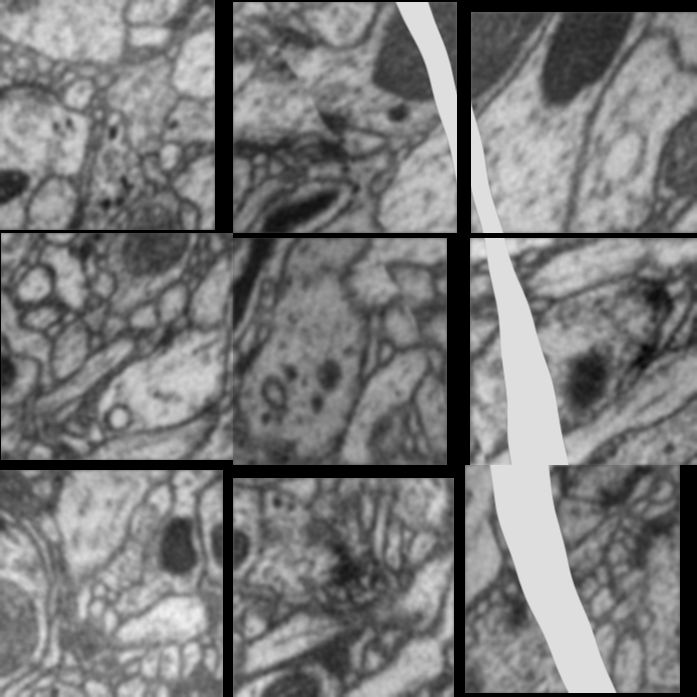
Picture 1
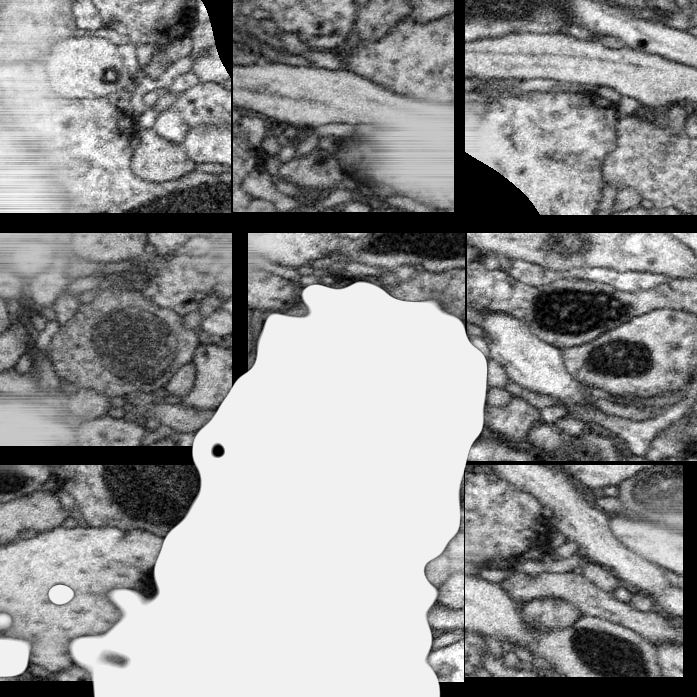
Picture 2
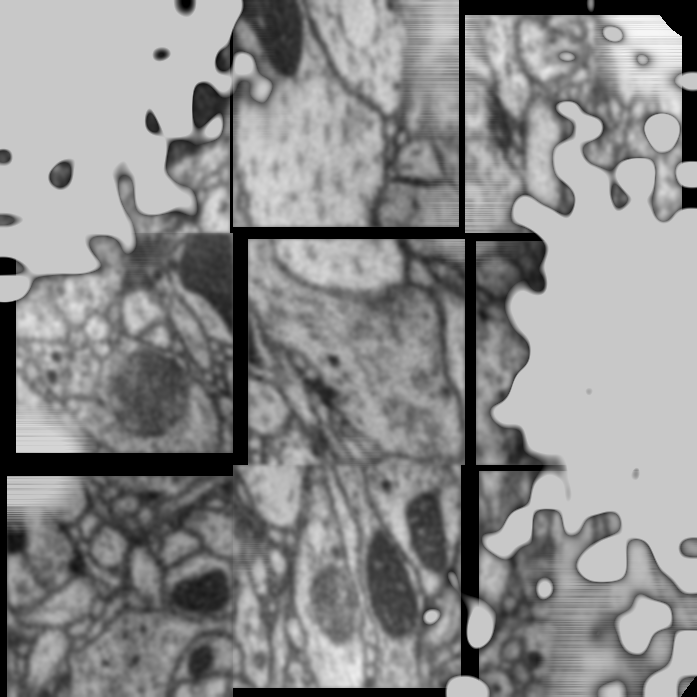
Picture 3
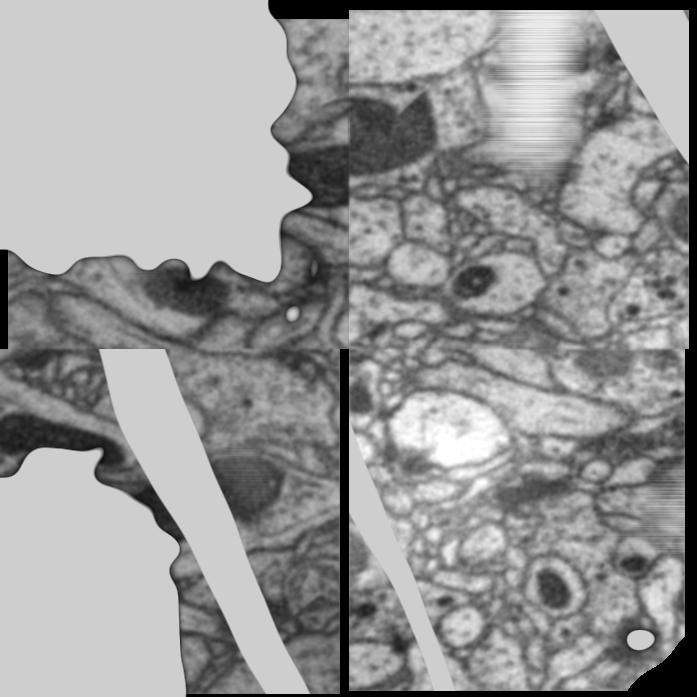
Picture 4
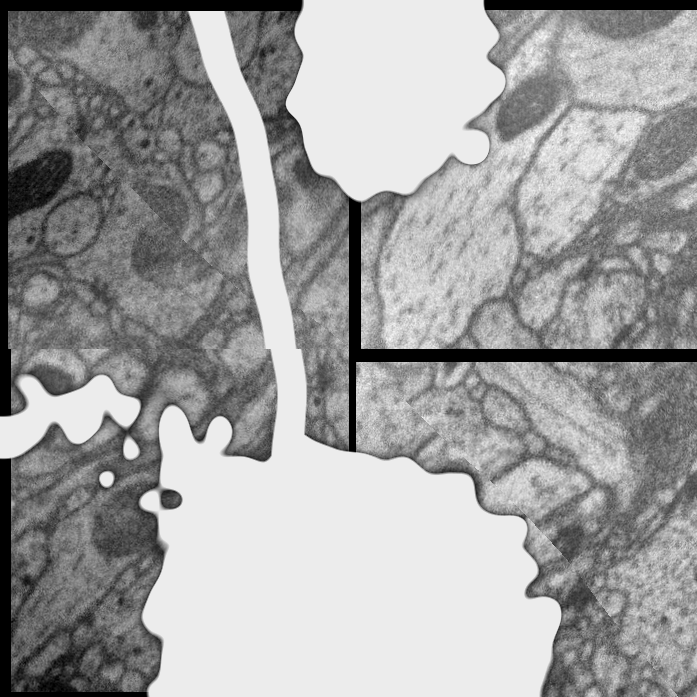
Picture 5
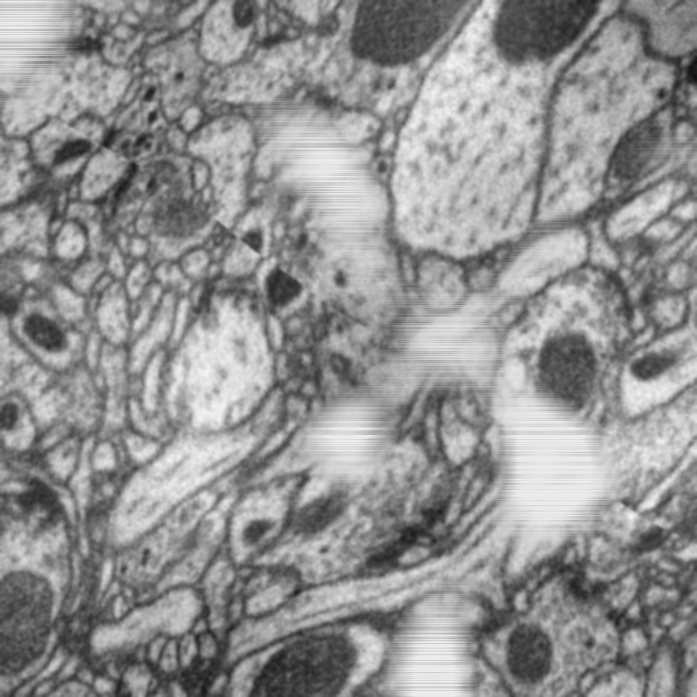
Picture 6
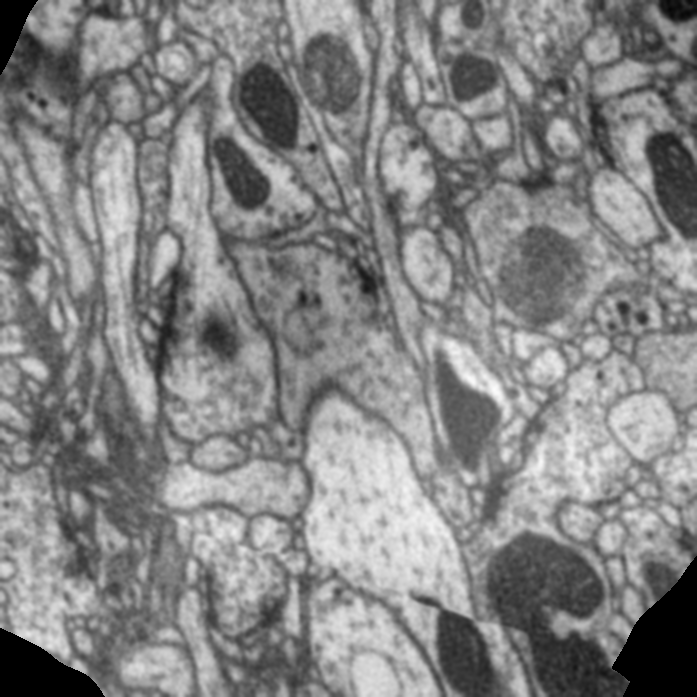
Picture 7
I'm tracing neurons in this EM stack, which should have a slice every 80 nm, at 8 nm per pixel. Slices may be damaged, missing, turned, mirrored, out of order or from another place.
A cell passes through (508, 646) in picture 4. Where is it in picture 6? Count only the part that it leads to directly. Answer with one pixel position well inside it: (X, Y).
(72, 82)

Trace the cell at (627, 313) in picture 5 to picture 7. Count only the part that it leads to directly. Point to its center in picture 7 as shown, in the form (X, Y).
(245, 587)

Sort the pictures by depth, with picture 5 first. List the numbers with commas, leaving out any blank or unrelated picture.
5, 7, 3, 2, 1, 6, 4

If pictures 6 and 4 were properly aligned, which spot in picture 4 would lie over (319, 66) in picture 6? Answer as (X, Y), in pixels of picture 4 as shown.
(469, 170)

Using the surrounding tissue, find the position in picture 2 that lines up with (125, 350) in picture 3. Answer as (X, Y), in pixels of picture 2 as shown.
(187, 342)

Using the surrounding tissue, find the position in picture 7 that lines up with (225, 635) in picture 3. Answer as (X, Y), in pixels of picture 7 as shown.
(451, 35)

